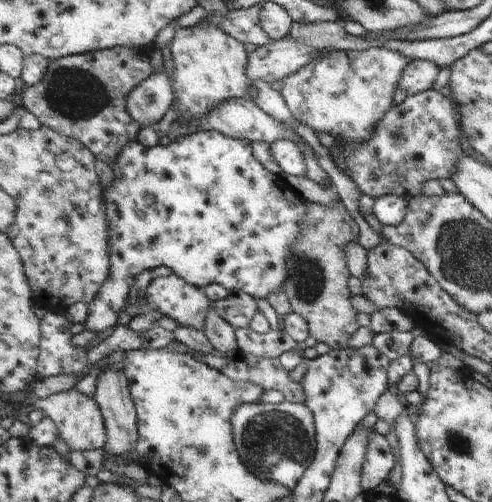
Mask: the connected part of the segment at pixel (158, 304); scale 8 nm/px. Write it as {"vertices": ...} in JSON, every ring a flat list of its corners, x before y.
{"vertices":[[180,274,154,278,142,296,150,308,176,320,180,326,198,328,202,332,206,330,204,326,214,302,202,288,190,284]]}

